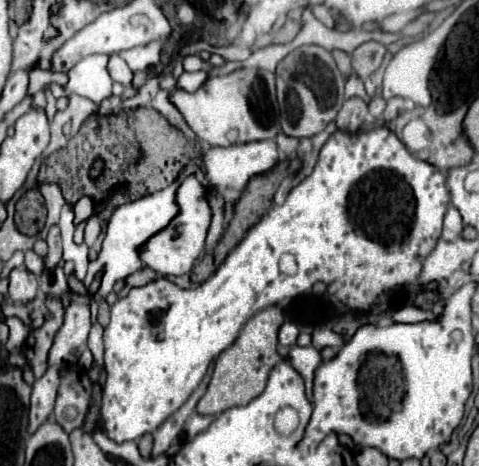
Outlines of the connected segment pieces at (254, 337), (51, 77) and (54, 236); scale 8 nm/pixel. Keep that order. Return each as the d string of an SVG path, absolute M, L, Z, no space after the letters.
M270 306L262 312L258 312L256 316L252 316L244 324L238 338L232 342L232 346L228 346L216 358L214 374L210 378L208 390L196 406L198 414L214 416L214 414L220 414L232 406L246 406L248 402L252 402L254 398L258 398L264 392L266 380L268 380L272 368L282 360L282 356L278 354L278 338L276 338L282 322L284 322L282 310L276 306Z
M34 68L34 70L30 70L30 76L32 76L32 92L30 92L30 94L36 94L36 92L48 88L52 82L66 84L66 74L62 74L62 72L52 74L52 72L46 72L46 70L40 70L40 68Z
M54 226L48 232L48 256L46 256L46 268L54 268L62 258L62 240L60 240L60 228Z

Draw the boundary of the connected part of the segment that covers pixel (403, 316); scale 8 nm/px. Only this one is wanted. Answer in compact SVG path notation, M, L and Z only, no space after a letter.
M404 306L392 312L392 320L400 324L416 324L416 322L426 322L426 320L438 320L434 312L416 308L416 306Z

